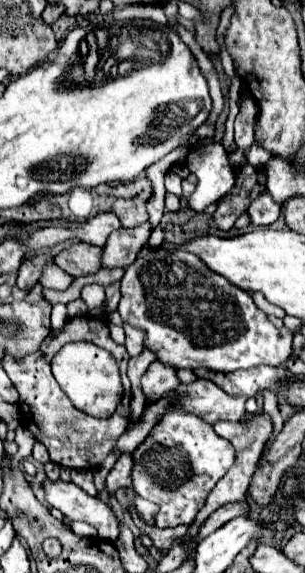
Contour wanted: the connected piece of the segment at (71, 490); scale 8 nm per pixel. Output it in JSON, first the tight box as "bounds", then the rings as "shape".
{"bounds":[42,479,118,543],"shape":[[[44,479],[42,483],[44,501],[50,507],[56,507],[66,515],[70,521],[84,521],[98,529],[98,537],[114,543],[118,539],[118,519],[114,517],[108,503],[88,495],[74,483],[64,481],[50,481]]]}

